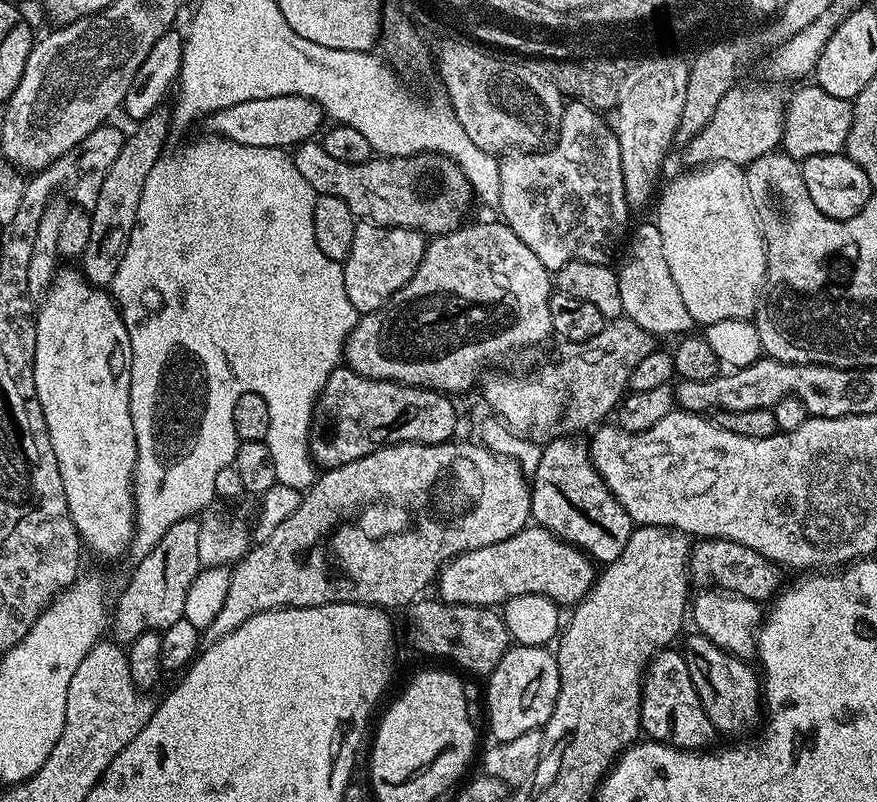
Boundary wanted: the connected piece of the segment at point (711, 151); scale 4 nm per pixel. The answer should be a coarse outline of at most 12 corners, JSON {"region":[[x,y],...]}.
{"region":[[730,87],[683,145],[688,166],[777,151],[785,93]]}

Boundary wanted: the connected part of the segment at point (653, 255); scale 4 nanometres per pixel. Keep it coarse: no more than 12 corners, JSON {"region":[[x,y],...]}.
{"region":[[656,224],[635,225],[617,276],[624,316],[658,338],[694,321]]}

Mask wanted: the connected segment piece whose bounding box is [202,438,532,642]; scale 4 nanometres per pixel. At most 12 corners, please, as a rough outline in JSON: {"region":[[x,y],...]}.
{"region":[[479,442],[329,468],[231,569],[208,642],[275,608],[411,605],[532,520]]}

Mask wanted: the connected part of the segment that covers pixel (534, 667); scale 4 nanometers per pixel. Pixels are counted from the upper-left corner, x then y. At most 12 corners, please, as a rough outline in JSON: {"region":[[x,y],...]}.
{"region":[[516,644],[488,680],[488,728],[505,744],[543,729],[560,667]]}

